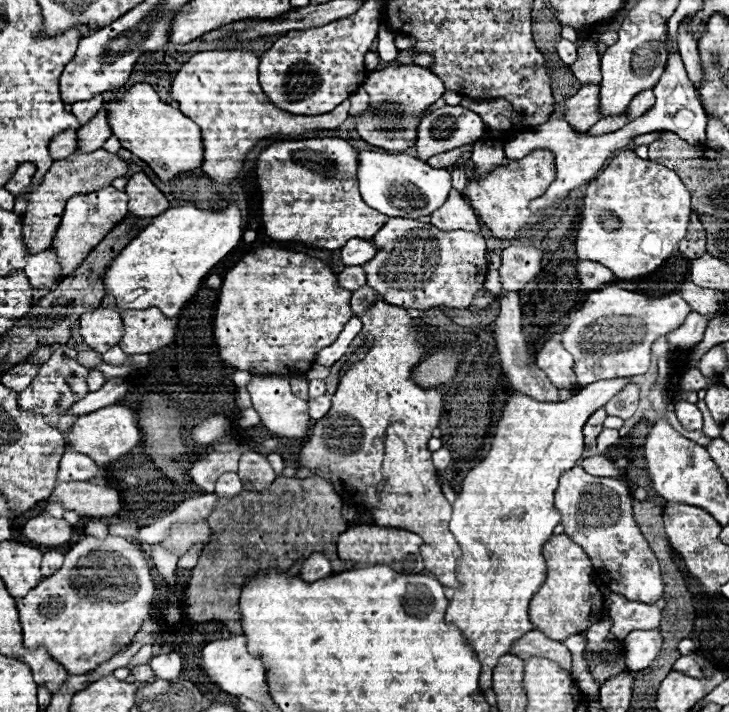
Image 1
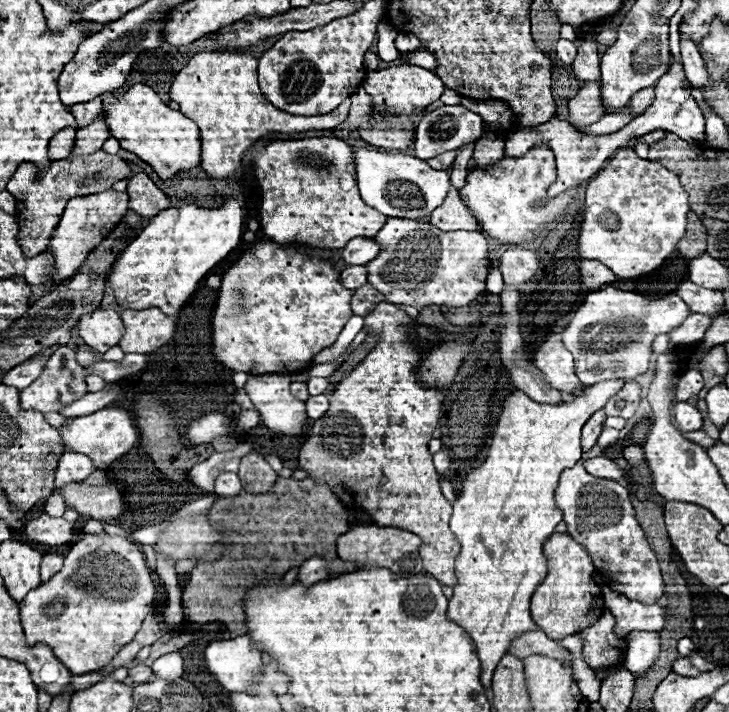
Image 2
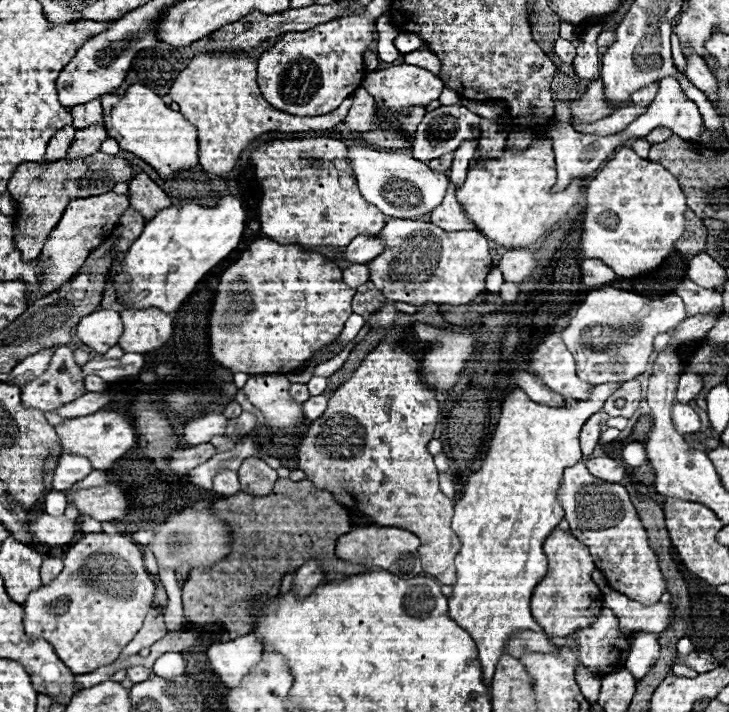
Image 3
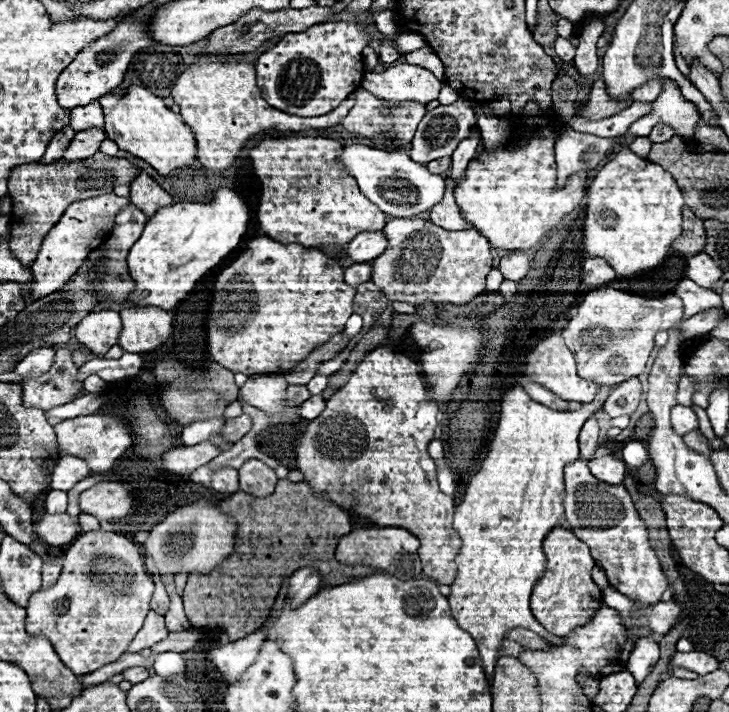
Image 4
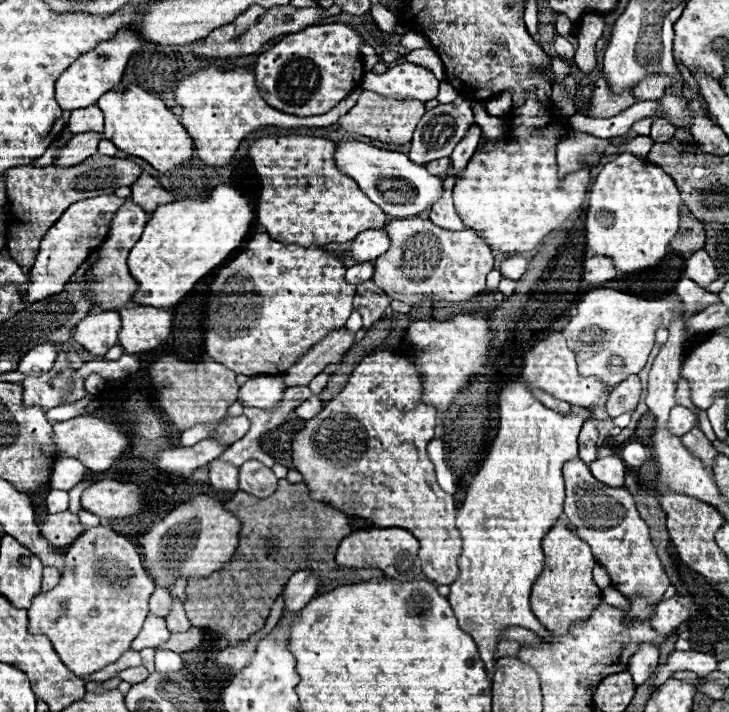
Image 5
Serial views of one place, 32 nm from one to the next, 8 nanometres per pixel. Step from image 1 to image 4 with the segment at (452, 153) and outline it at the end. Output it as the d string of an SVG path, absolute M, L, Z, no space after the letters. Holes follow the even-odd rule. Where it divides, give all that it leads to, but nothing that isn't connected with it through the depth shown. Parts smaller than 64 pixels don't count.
M444 156L444 158L440 158L440 160L428 162L426 166L428 166L428 170L432 170L434 174L446 174L446 172L450 170L450 162L452 162L452 158L450 158L450 156Z

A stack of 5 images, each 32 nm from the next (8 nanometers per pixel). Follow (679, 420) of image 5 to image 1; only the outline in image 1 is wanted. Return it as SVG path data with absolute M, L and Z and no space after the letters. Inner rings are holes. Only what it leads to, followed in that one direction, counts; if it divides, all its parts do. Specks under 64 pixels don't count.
M676 402L676 404L674 404L674 412L676 412L680 424L682 424L686 430L702 430L702 414L700 414L700 410L696 408L696 404Z

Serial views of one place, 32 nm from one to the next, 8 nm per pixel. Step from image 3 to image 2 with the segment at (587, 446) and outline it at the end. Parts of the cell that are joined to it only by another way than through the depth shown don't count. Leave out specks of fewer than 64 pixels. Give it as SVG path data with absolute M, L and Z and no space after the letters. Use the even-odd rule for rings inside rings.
M598 410L598 412L584 424L584 428L582 428L582 450L584 450L584 452L590 452L592 446L596 446L596 440L598 440L598 436L600 436L600 432L602 432L602 422L604 422L604 418L606 418L604 410Z

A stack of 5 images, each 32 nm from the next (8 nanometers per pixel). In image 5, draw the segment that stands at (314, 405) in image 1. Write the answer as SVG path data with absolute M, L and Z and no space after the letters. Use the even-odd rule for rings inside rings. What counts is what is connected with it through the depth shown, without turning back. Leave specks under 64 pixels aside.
M312 394L312 396L310 396L306 402L302 402L294 412L296 412L298 418L310 420L310 418L314 418L320 410L322 410L322 402L320 402L320 398L318 398L316 394Z

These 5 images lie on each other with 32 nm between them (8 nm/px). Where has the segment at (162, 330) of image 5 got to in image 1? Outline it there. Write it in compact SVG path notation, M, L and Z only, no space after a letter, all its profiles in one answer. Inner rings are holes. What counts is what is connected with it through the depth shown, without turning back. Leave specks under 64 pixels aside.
M156 308L124 310L122 320L126 334L118 346L126 354L148 354L162 346L168 346L176 332L174 320Z

